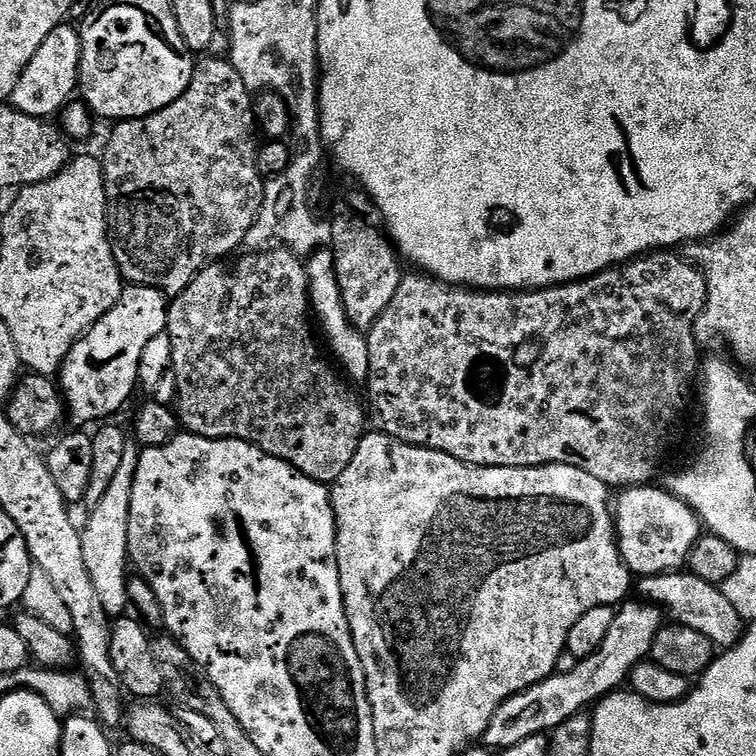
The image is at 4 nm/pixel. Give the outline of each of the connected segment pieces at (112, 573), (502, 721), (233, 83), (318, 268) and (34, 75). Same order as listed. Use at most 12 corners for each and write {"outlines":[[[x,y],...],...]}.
{"outlines":[[[129,442],[106,495],[80,528],[82,558],[109,618],[129,611]],[[621,603],[602,646],[502,702],[489,750],[551,733],[623,689],[666,624]],[[201,59],[102,163],[129,285],[174,298],[264,201],[253,93]],[[331,251],[307,257],[312,311],[347,379],[367,381],[365,333],[346,316]],[[58,25],[10,98],[52,118],[80,82],[80,33]]]}

